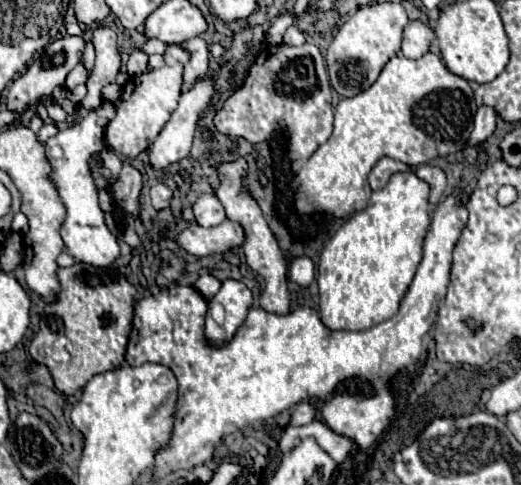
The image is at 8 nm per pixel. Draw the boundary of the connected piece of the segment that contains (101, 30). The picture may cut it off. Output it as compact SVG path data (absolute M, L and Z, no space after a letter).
M97 27L93 31L93 45L95 45L95 67L93 67L93 75L87 81L87 97L81 101L81 105L85 109L95 109L99 107L101 101L101 89L107 83L113 83L119 67L121 67L121 57L119 57L119 49L117 49L117 35L113 29L109 27Z

